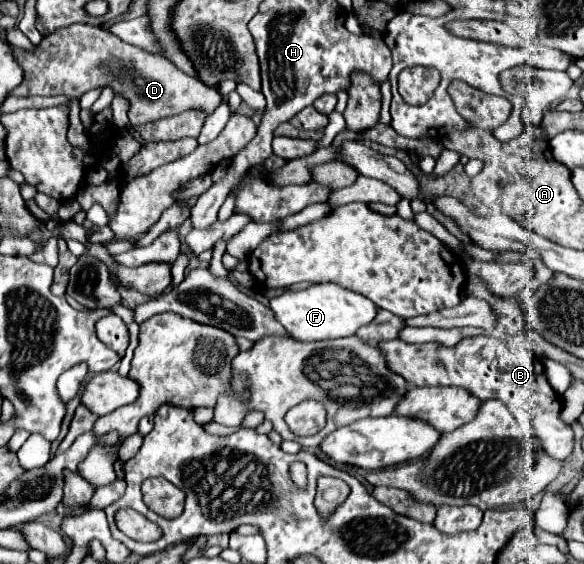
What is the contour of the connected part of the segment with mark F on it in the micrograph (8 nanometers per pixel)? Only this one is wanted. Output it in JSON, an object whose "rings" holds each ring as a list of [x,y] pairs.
{"rings":[[[334,283],[312,285],[308,289],[294,293],[282,293],[270,299],[270,307],[276,313],[276,319],[286,327],[290,337],[298,341],[324,341],[324,339],[350,337],[362,325],[370,323],[378,313],[376,303],[372,303],[368,297]]]}

